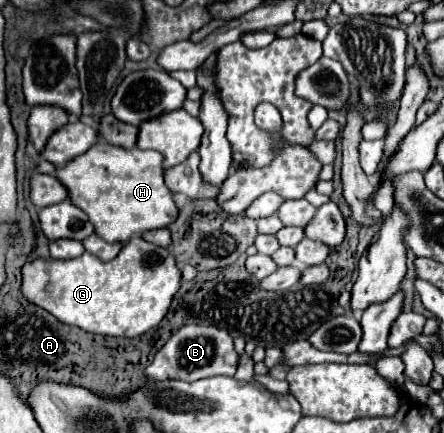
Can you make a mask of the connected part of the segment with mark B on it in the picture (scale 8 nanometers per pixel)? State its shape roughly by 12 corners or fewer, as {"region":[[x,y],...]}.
{"region":[[184,325],[144,369],[150,381],[234,375],[226,329]]}

